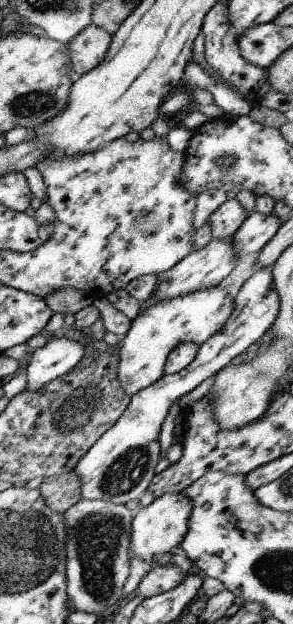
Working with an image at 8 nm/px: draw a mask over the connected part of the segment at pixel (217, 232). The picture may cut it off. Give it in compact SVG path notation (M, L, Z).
M236 198L227 200L207 220L210 232L212 232L212 240L226 240L232 237L247 216L248 212Z

